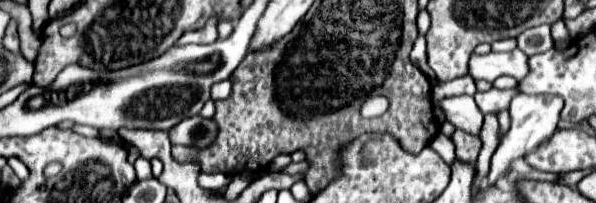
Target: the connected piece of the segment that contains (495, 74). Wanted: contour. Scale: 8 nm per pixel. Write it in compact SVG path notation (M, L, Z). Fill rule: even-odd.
M514 49L510 53L488 53L488 55L472 55L468 63L468 75L474 81L490 81L494 83L500 75L510 75L516 81L522 81L530 73L528 67L528 55L524 55L520 49Z

